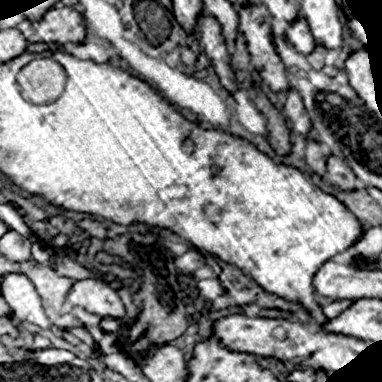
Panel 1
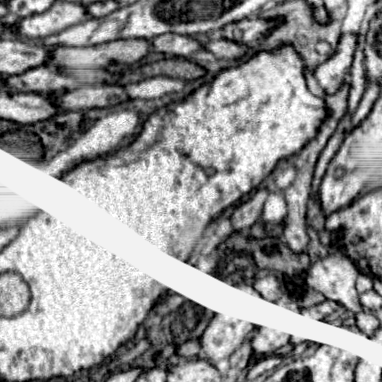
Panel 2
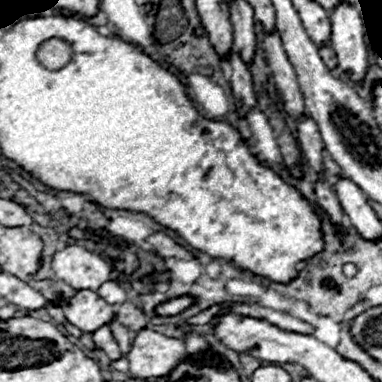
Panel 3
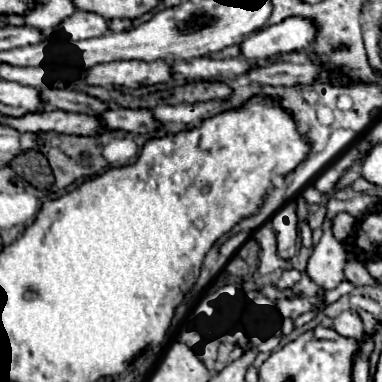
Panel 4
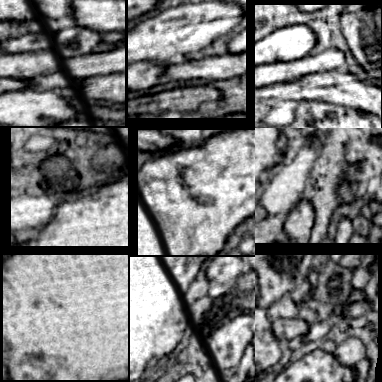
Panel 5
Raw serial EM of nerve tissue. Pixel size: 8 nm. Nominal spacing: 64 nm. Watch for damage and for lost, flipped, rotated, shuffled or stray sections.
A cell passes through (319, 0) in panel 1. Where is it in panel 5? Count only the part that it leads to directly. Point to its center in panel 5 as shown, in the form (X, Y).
(104, 15)

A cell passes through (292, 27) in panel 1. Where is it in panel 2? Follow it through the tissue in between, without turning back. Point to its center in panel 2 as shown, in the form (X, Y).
(96, 9)

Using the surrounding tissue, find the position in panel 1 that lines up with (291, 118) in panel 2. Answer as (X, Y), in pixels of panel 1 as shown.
(283, 262)

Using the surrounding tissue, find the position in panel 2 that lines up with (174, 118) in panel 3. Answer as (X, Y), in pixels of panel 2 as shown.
(123, 172)

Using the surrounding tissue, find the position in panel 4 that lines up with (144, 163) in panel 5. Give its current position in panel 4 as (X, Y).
(148, 146)

